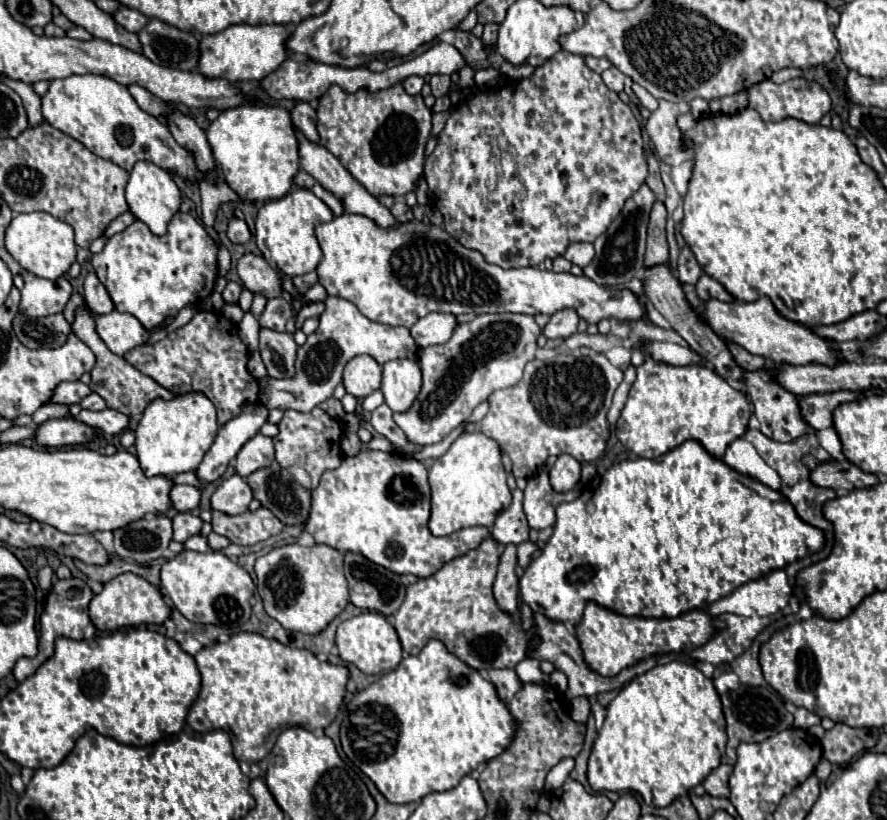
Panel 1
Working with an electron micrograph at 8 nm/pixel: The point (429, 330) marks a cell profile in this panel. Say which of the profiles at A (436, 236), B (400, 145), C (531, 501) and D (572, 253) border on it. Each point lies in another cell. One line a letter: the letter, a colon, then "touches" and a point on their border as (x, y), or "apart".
A: touches (431, 313)
B: apart
C: apart
D: apart

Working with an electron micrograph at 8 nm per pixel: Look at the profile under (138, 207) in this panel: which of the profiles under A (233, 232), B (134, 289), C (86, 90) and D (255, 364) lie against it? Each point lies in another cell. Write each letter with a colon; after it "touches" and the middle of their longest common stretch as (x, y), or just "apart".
A: apart
B: touches (151, 231)
C: touches (154, 163)
D: apart

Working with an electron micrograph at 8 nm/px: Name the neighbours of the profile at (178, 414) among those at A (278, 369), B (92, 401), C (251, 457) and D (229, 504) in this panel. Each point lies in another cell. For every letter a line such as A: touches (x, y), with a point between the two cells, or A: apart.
A: apart
B: apart
C: apart
D: apart

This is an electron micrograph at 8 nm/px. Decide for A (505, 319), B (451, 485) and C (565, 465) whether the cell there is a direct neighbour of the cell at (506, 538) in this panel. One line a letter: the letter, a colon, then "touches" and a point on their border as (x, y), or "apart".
A: apart
B: touches (502, 510)
C: apart

